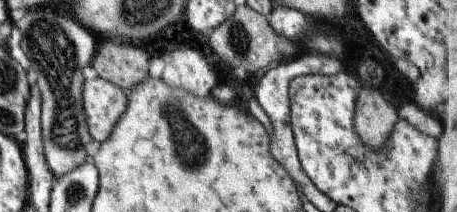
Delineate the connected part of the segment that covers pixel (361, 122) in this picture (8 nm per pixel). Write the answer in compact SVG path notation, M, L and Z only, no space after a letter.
M369 85L359 91L354 125L366 146L382 148L399 119L396 105L383 98L379 87Z

